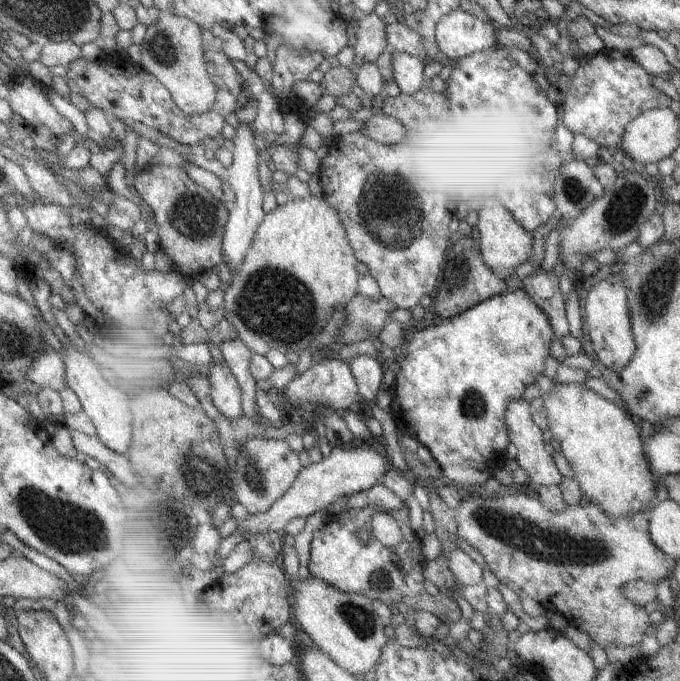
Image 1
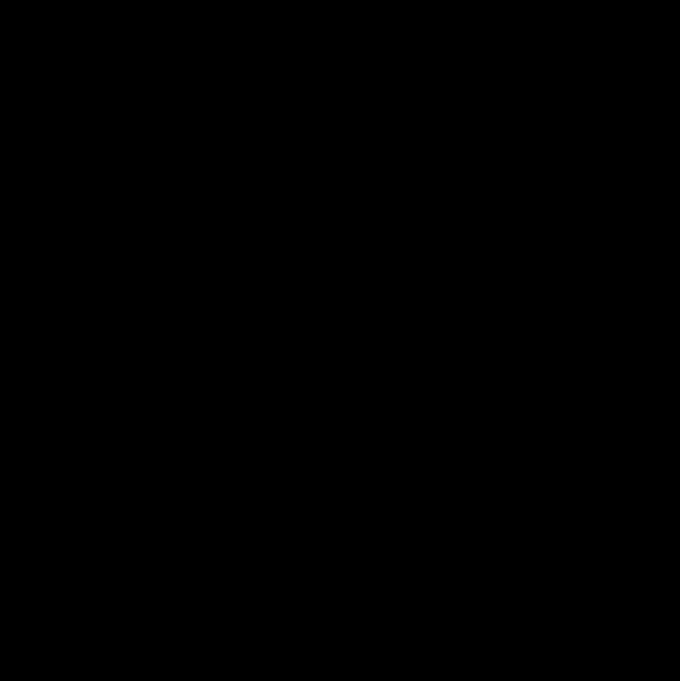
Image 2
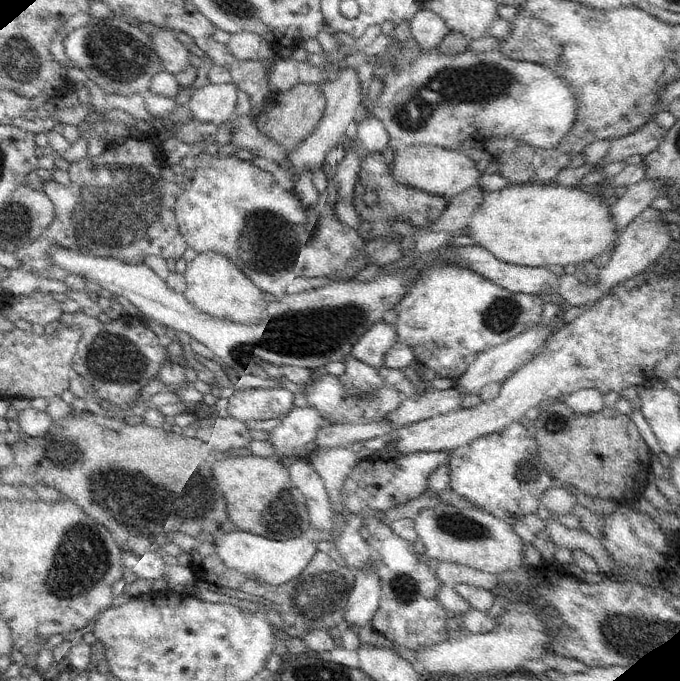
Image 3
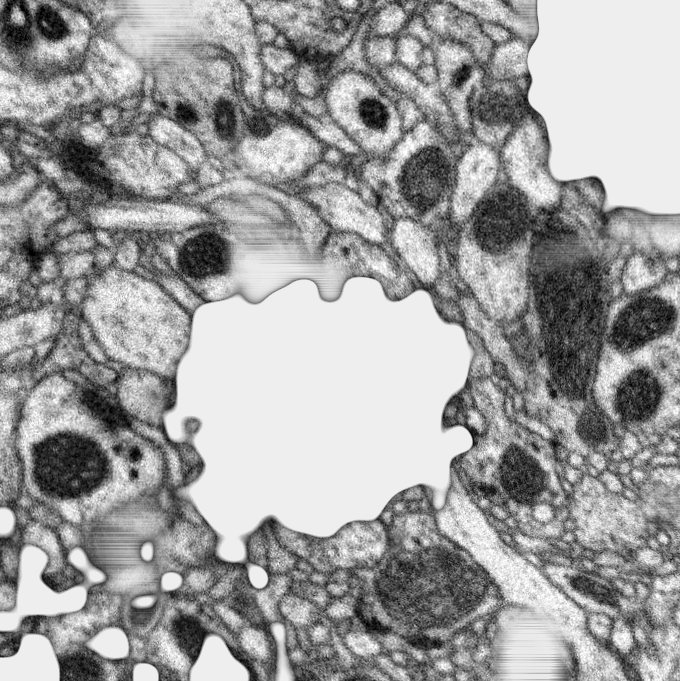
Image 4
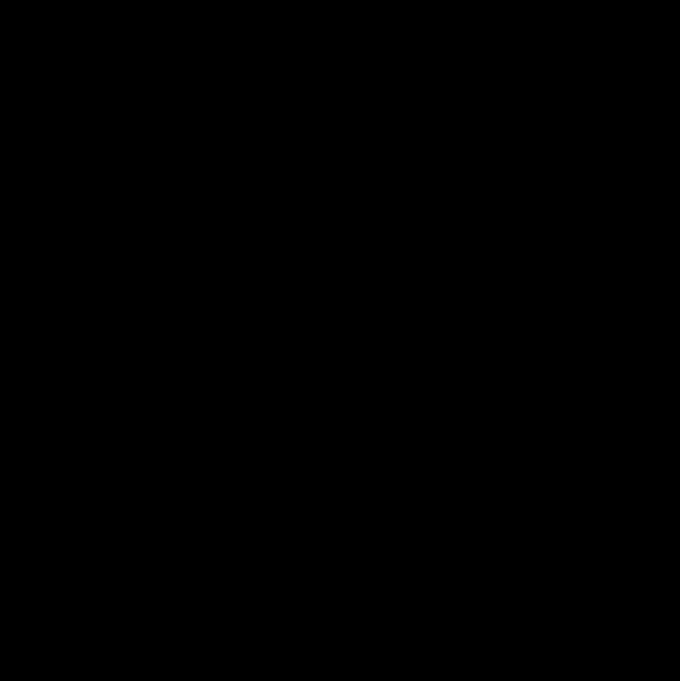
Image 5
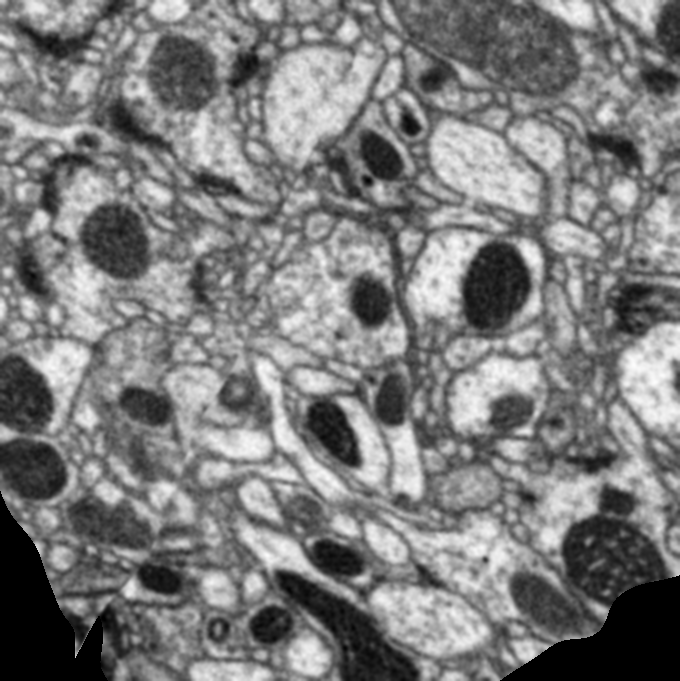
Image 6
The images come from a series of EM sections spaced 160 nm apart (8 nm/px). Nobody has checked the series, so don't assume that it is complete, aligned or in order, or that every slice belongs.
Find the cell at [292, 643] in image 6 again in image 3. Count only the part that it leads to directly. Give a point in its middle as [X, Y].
[400, 677]

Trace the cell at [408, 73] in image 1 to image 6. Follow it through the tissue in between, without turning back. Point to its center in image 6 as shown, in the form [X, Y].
[265, 7]

